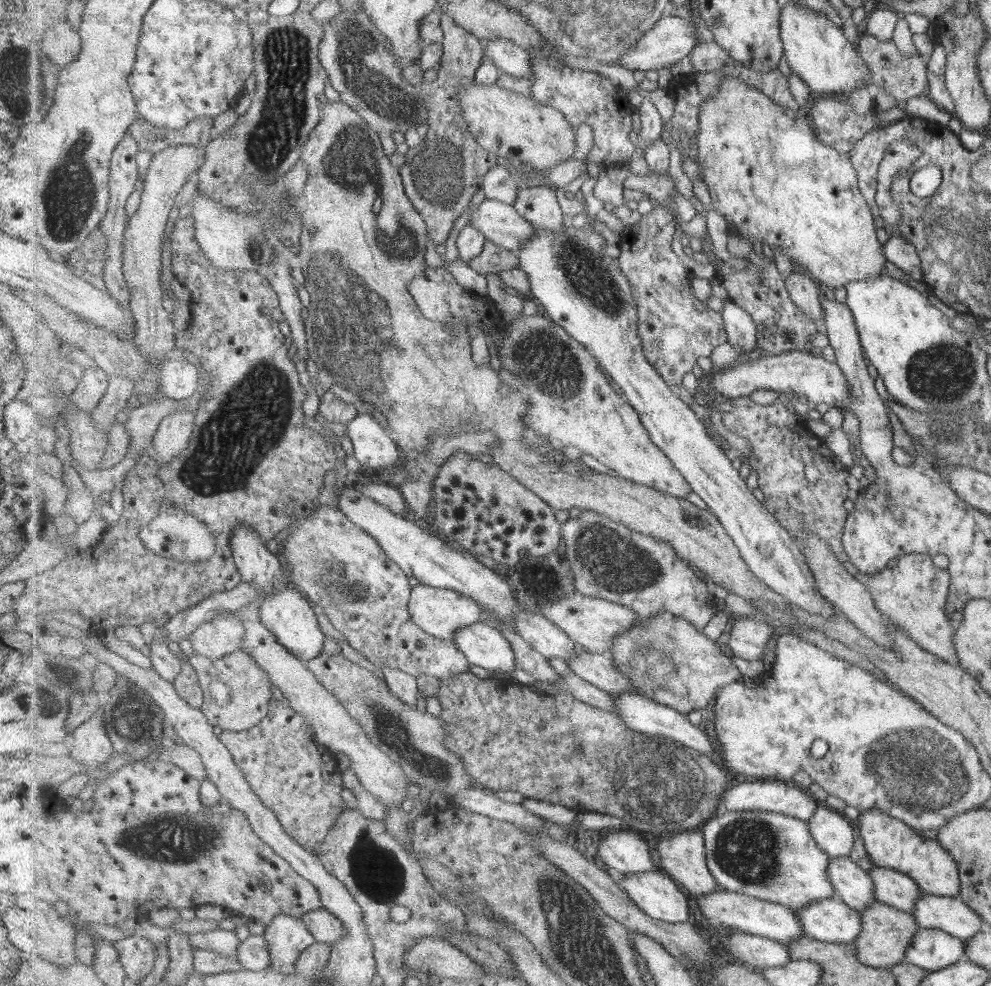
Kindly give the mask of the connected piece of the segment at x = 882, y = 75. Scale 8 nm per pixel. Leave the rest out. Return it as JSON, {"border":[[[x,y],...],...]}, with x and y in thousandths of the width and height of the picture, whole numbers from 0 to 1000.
{"border":[[[873,34],[867,41],[867,53],[873,59],[875,67],[881,73],[880,94],[893,91],[904,101],[914,101],[933,94],[935,87],[934,64],[927,55],[919,59],[911,59],[899,41],[885,42],[881,35]]]}

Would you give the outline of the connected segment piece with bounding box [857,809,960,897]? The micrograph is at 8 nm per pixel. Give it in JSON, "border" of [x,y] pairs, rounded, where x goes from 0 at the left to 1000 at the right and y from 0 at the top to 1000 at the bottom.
{"border":[[[884,820],[869,823],[869,830],[865,837],[874,864],[883,879],[898,880],[912,885],[925,897],[925,901],[929,903],[930,907],[967,909],[969,895],[966,895],[965,873],[954,860],[950,860],[950,856],[943,851],[929,848],[927,842]]]}

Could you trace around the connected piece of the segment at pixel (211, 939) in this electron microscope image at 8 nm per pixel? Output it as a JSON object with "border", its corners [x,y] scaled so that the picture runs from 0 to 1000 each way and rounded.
{"border":[[[218,941],[208,945],[199,945],[191,948],[191,958],[193,961],[202,961],[219,966],[223,969],[236,971],[239,975],[238,968],[241,962],[243,953],[235,943],[226,943]]]}

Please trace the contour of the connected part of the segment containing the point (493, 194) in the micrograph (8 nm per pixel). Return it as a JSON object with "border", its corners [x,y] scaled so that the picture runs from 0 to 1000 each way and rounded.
{"border":[[[510,168],[498,169],[488,182],[485,192],[490,202],[502,203],[509,207],[520,208],[527,190],[516,181]]]}

